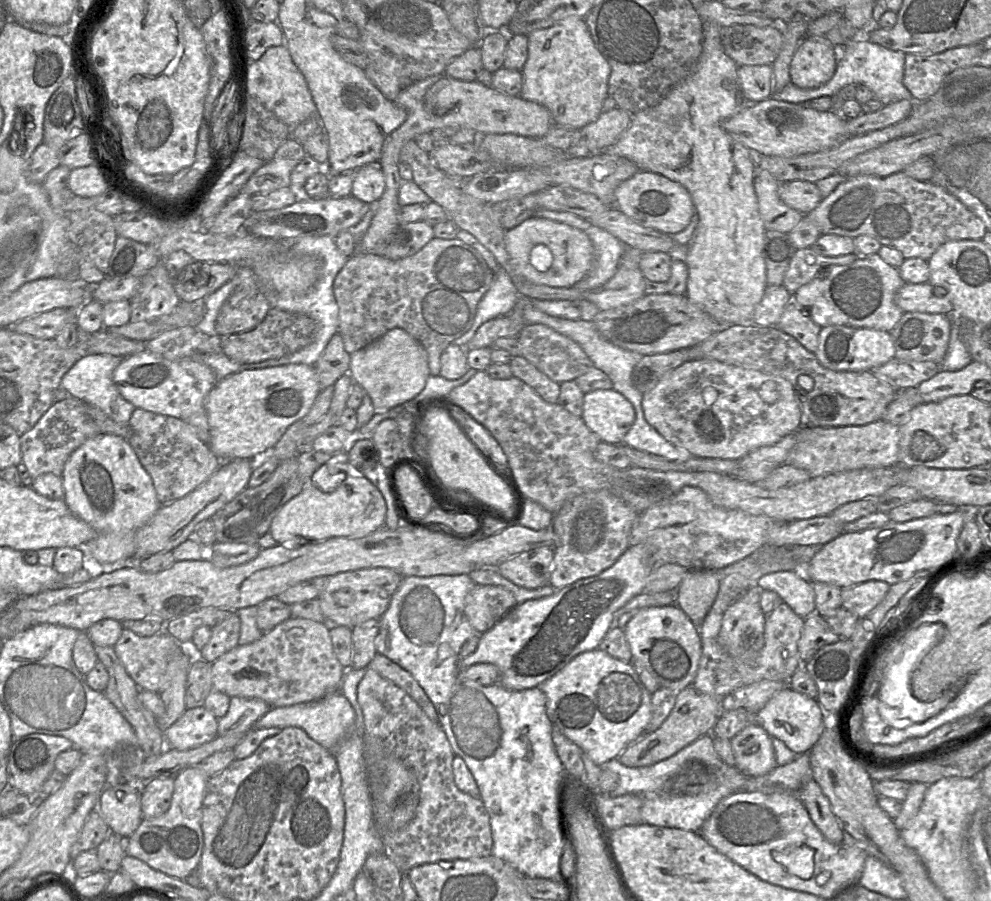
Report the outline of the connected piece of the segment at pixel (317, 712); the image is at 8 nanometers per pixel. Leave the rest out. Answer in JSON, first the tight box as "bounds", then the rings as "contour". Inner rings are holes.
{"bounds":[254,692,355,753],"contour":[[[334,692],[320,700],[271,708],[256,722],[254,728],[279,728],[282,730],[287,727],[298,727],[315,742],[333,753],[338,744],[353,730],[355,716],[355,710],[346,697],[340,692]]]}

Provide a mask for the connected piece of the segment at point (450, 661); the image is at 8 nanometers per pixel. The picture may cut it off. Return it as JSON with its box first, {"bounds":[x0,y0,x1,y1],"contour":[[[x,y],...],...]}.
{"bounds":[375,568,571,882],"contour":[[[478,568],[477,570],[470,572],[468,575],[435,575],[428,577],[404,576],[402,577],[397,590],[393,594],[388,608],[379,620],[379,632],[376,637],[375,646],[376,653],[386,656],[391,661],[395,662],[400,667],[408,671],[424,690],[430,701],[433,703],[438,715],[438,723],[445,732],[454,755],[460,756],[464,760],[478,785],[480,791],[479,798],[482,800],[489,815],[490,827],[493,837],[491,855],[509,862],[526,878],[546,878],[553,881],[562,882],[562,879],[568,879],[569,877],[566,869],[563,866],[562,856],[564,845],[569,840],[567,839],[562,823],[561,800],[565,790],[569,786],[571,786],[571,776],[568,772],[566,772],[552,742],[553,724],[546,713],[545,694],[540,688],[513,691],[505,689],[498,683],[489,686],[480,686],[468,685],[460,680],[460,649],[469,638],[474,635],[481,635],[474,630],[464,613],[465,598],[467,594],[475,587],[475,585],[494,585],[503,587],[514,595],[517,604],[524,603],[528,600],[551,596],[556,591],[551,585],[546,585],[536,589],[526,589],[520,587],[510,580],[504,578],[496,568]]]}

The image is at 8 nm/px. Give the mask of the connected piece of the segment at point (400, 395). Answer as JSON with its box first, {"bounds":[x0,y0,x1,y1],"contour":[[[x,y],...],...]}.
{"bounds":[349,328,430,412],"contour":[[[394,328],[350,355],[349,374],[370,396],[375,411],[386,412],[414,399],[423,390],[430,376],[427,352],[407,331]]]}

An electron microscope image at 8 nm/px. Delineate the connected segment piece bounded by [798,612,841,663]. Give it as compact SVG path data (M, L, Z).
M817 612L804 618L798 652L802 663L812 657L820 648L839 641L841 637L834 633L825 618Z

